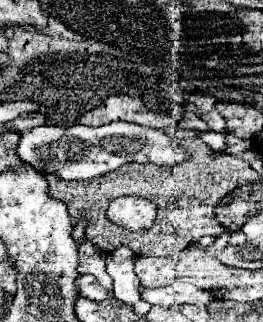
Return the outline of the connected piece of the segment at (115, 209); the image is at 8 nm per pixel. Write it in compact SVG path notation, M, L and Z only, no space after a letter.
M117 197L109 203L107 219L127 231L143 231L153 227L157 207L143 197Z

